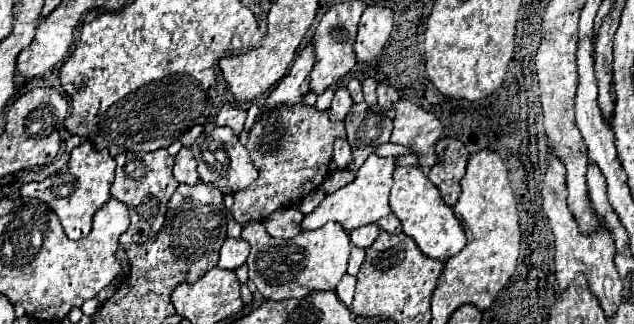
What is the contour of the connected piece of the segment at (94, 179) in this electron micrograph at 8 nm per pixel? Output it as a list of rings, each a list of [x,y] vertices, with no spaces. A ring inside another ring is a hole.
[[[84,141],[82,145],[72,149],[72,155],[62,169],[58,169],[54,175],[46,177],[44,181],[24,183],[20,189],[20,195],[36,197],[36,199],[48,203],[52,207],[52,211],[58,215],[68,239],[78,241],[90,233],[94,213],[110,199],[114,167],[116,167],[116,163],[106,149],[98,151],[90,141]]]

